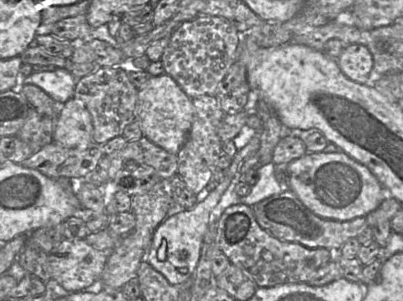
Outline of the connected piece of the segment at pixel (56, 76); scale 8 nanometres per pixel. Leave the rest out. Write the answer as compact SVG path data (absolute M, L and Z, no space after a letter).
M64 68L46 71L33 71L29 76L19 72L16 77L17 86L25 82L33 84L47 93L57 104L63 104L71 99L74 92L75 78Z

